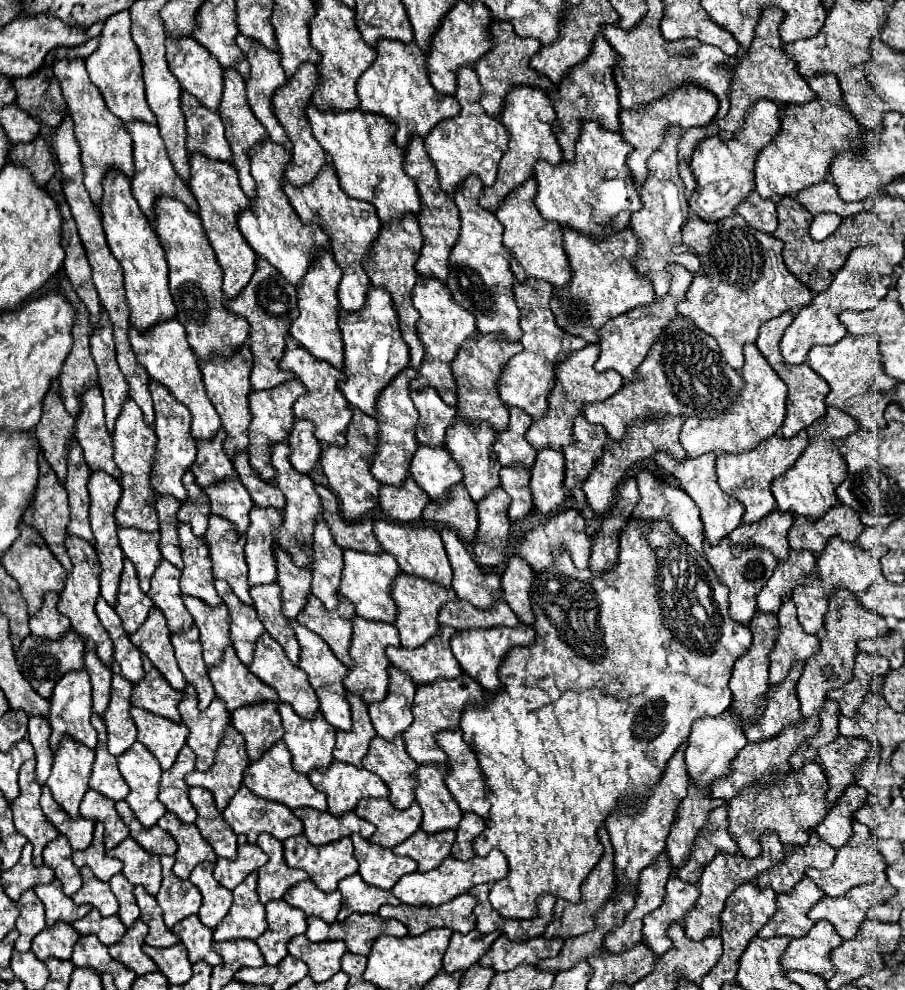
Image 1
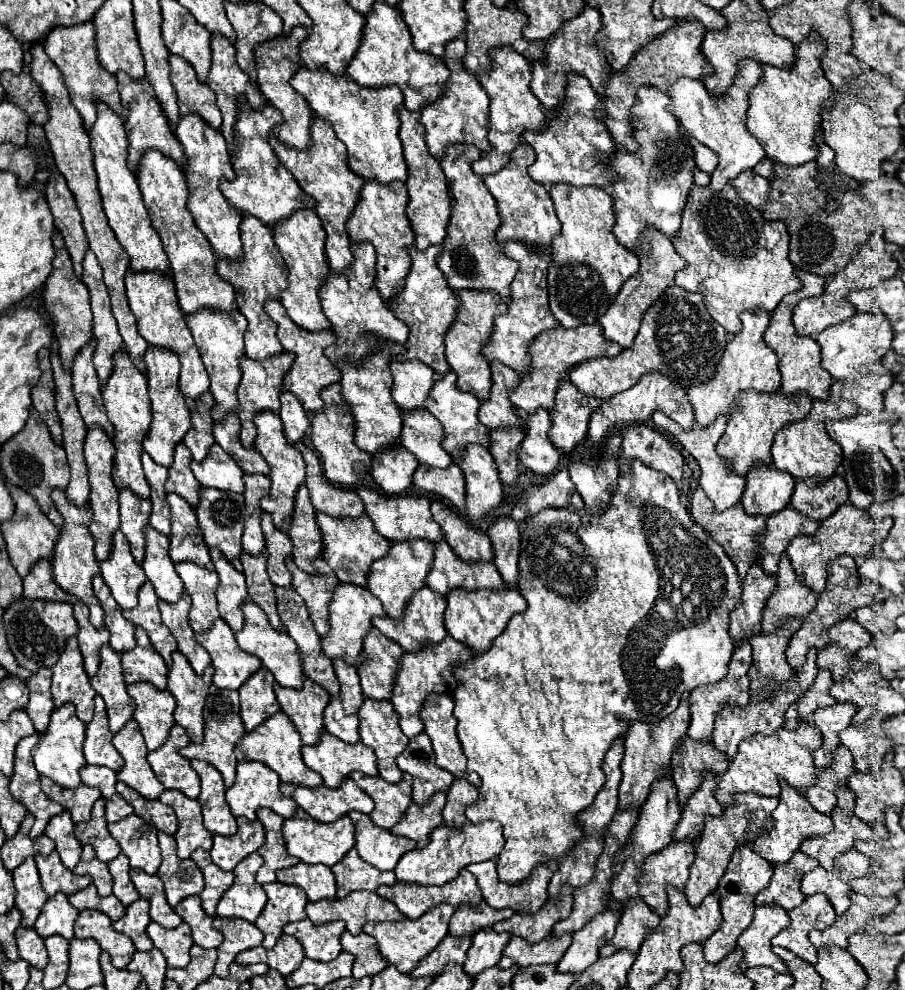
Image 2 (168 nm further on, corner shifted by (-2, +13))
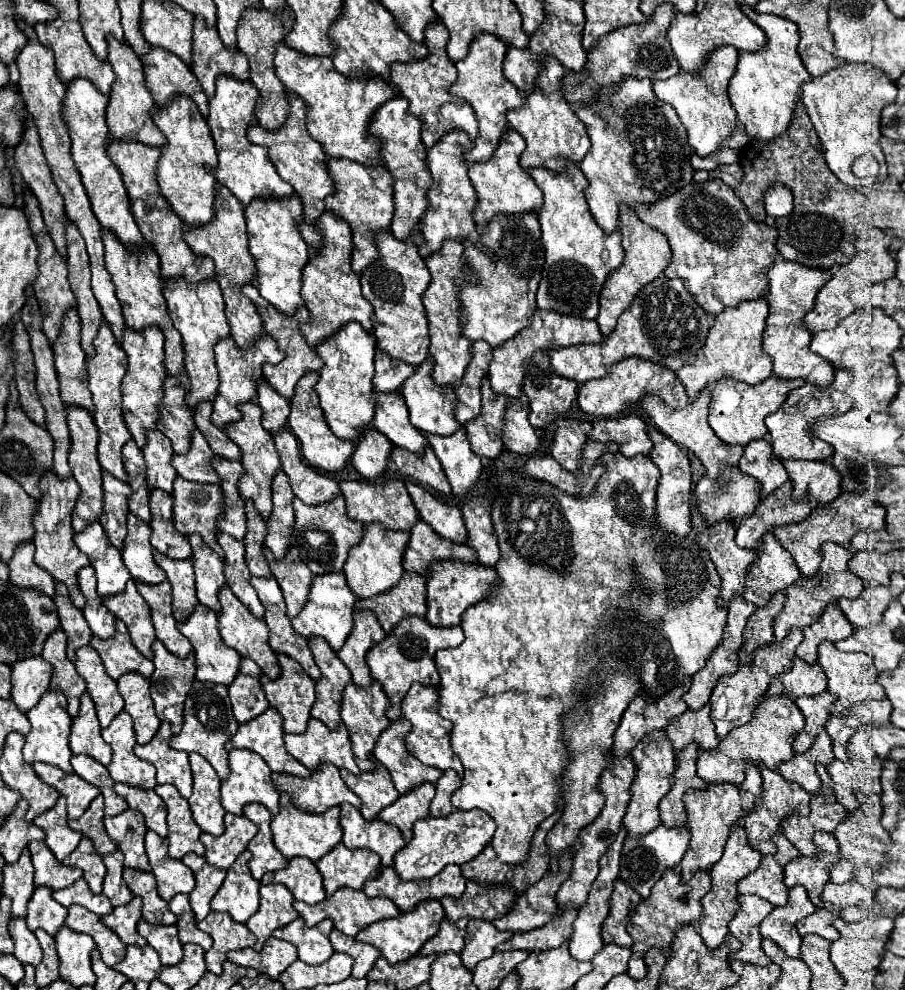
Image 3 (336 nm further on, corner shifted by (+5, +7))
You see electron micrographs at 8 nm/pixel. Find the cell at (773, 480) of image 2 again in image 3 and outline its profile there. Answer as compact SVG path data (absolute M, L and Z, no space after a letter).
M753 440L745 446L739 470L761 484L761 500L789 480L783 464L771 460L771 444L767 440Z

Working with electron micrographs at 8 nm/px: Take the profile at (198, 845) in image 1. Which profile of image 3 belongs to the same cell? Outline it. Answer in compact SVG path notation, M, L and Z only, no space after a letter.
M157 784L155 792L159 794L159 798L165 802L167 810L169 810L169 816L167 816L169 856L177 858L177 860L183 858L189 852L195 852L197 856L203 856L205 846L199 840L201 830L193 820L193 814L191 814L191 808L189 808L187 800L171 784L163 784L163 786Z

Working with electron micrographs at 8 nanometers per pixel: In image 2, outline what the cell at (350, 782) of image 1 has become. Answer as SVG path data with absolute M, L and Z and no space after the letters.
M322 732L320 742L314 746L302 746L302 758L306 766L324 778L328 788L340 786L340 780L348 778L350 772L360 770L362 774L376 776L376 756L374 750L362 742L346 744L330 732Z

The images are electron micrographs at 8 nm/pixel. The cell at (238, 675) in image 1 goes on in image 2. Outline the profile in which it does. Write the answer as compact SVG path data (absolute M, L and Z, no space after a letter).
M222 618L214 620L210 630L196 634L196 640L208 650L212 658L212 682L218 688L238 690L246 682L246 678L252 676L252 672L262 668L262 662L256 656L246 654L236 644L230 626Z

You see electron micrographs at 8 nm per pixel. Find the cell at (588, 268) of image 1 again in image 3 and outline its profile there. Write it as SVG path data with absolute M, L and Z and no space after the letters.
M571 164L557 174L545 168L533 168L529 174L543 192L543 210L539 212L539 222L545 264L537 290L537 306L541 310L555 310L559 314L595 320L599 314L599 294L603 284L625 258L621 232L617 230L613 234L605 234L591 216L585 198L589 182L579 166Z

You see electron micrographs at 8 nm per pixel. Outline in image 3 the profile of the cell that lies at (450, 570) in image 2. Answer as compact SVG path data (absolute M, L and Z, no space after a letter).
M419 520L411 530L409 548L403 558L405 570L429 578L429 566L433 562L445 562L445 560L461 560L467 564L477 562L475 552L469 546L459 546L437 536L431 526Z

